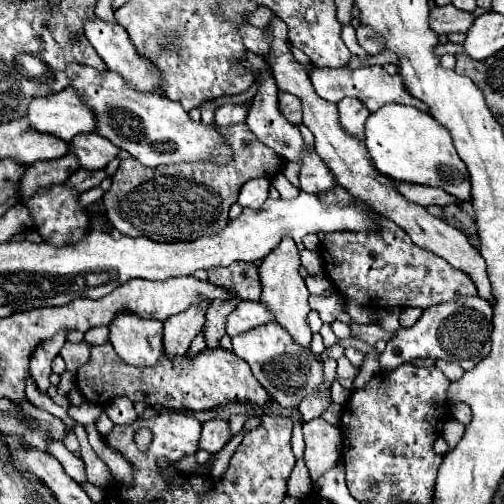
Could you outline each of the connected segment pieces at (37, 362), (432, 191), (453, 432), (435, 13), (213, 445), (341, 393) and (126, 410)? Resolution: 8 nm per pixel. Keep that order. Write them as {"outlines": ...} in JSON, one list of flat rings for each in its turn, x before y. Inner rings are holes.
{"outlines":[[[55,334,55,338,51,338,51,342,43,342,43,346,39,346,39,350,35,350,33,358,31,358,31,378,37,386,39,392,47,394,49,388,49,376,51,376,51,362,53,358,59,354,59,350,65,344,65,336,67,334]],[[393,182,395,188,409,200,421,206,429,206,429,204,437,204,437,206,447,206,447,204,455,204,457,200,451,198,449,194,445,194,439,188,427,188,427,186,419,186,419,184,409,184,409,182]],[[449,418,449,420,445,422,445,426,443,426,443,438,449,442,451,448,457,446,457,442,459,442,461,436,463,436,463,432,465,432,465,426,463,426,459,420,455,420,455,418]],[[433,6,431,8,431,30,439,36,447,36,451,32,467,32,473,24,473,14,455,10,449,6]],[[223,420,205,422,201,428,199,450,207,450,211,454,219,452,229,442,229,424]],[[337,380,333,382,331,386,331,398,334,402,345,405,350,395,351,391,344,389]],[[115,398,107,408,105,414,113,420,113,424,129,424,137,418,133,402,129,398]]]}

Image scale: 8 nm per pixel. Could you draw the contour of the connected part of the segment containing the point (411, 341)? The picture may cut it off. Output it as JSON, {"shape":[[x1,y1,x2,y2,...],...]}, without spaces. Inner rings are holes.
{"shape":[[479,296,455,298,451,302,427,308,411,328,397,328,385,350,379,354,379,366,391,372,397,364,405,364,417,358,447,360,459,364,463,370,471,370,491,350,491,304]]}

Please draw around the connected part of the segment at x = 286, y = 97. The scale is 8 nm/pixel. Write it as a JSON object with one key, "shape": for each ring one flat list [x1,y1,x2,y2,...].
{"shape":[[279,92,279,110,283,112,283,116,293,122,295,126,301,124,303,120,303,114,301,114,301,106,299,106,299,100,293,96,293,94,283,94]]}

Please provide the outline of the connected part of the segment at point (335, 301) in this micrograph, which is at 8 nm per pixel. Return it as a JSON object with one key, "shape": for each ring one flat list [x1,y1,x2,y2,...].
{"shape":[[337,294,331,296,311,296,311,308,319,312,321,320,331,324,343,312,343,298]]}

